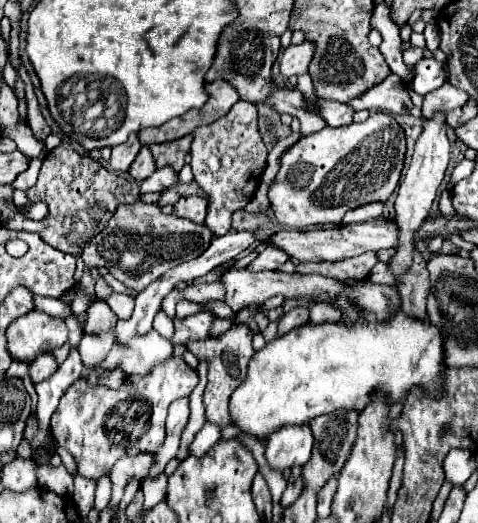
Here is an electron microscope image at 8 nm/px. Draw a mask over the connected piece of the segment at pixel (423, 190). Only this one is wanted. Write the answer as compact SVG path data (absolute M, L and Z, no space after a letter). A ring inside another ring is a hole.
M438 110L438 114L434 114L422 126L422 132L416 140L412 164L410 164L410 168L406 172L406 178L400 184L400 190L398 190L398 196L396 196L396 224L400 228L400 246L396 250L396 256L388 264L396 278L402 276L410 268L412 252L416 248L414 242L412 242L414 232L428 218L428 212L430 212L432 202L436 198L436 190L440 188L440 184L444 180L448 160L450 160L450 144L448 144L448 138L446 138L446 112Z

